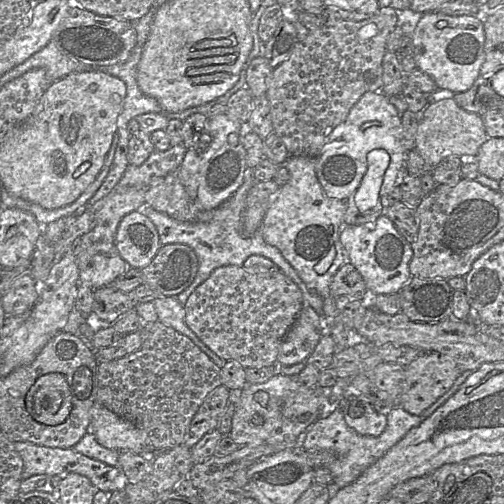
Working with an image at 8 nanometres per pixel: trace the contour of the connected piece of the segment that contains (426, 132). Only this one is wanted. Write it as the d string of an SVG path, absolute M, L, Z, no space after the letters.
M453 98L431 100L419 115L415 149L427 165L434 168L449 157L475 159L488 138L482 116L461 108Z

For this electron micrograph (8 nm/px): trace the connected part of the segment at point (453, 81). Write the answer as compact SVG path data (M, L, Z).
M483 10L475 15L449 16L440 12L427 12L418 20L412 33L414 60L418 69L435 81L438 89L461 93L469 90L480 76L485 61L485 32Z

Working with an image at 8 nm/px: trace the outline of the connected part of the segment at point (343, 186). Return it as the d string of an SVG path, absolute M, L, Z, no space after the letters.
M368 91L351 108L345 121L340 123L331 133L329 141L323 146L321 154L316 159L316 176L324 192L331 198L347 201L356 191L367 171L367 154L375 149L384 149L390 156L390 163L383 176L380 186L380 202L394 186L400 186L406 175L406 158L408 151L404 146L401 113L381 91Z

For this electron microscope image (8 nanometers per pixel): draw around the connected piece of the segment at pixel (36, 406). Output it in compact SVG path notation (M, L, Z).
M52 372L38 377L25 396L25 407L39 423L63 423L72 410L72 396L64 375Z

